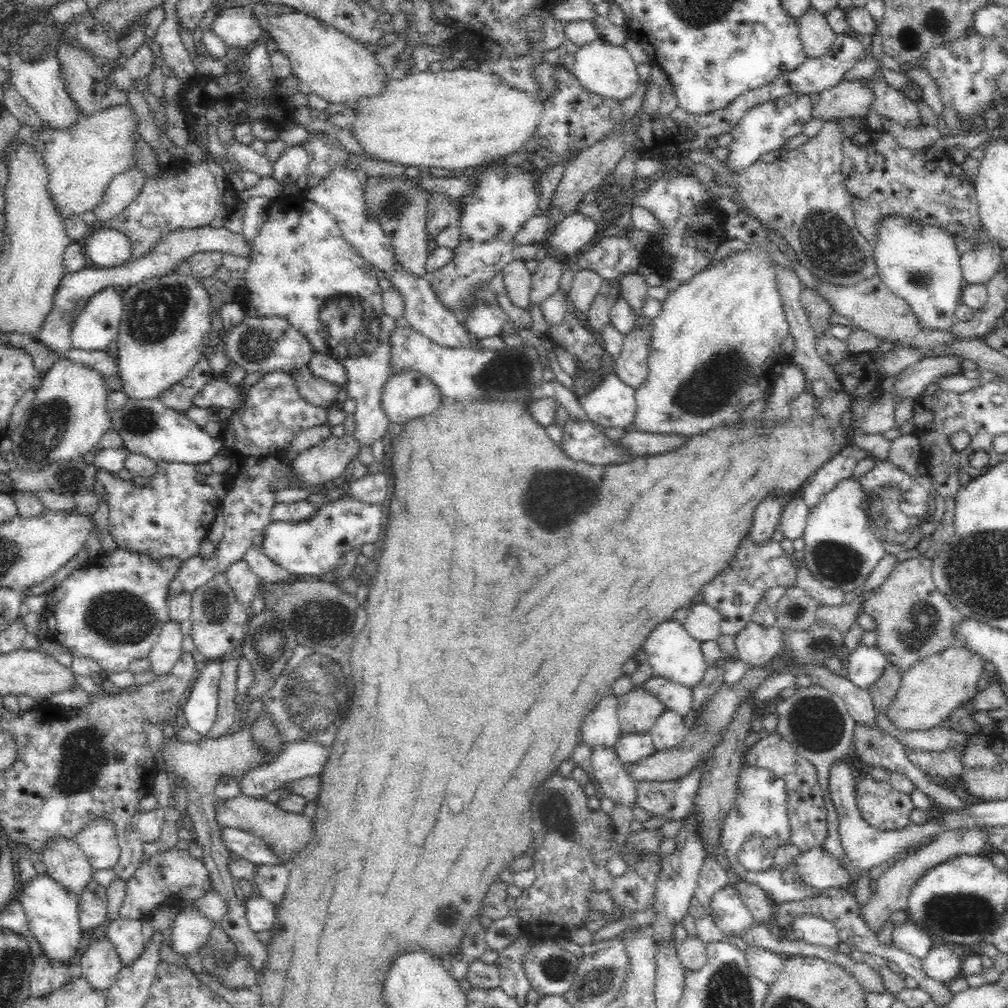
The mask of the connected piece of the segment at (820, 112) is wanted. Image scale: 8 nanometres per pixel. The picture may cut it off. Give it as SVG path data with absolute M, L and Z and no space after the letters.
M870 78L840 81L836 86L830 86L820 92L818 104L813 106L812 117L822 121L832 121L847 117L867 117L871 111L873 90L869 86Z

